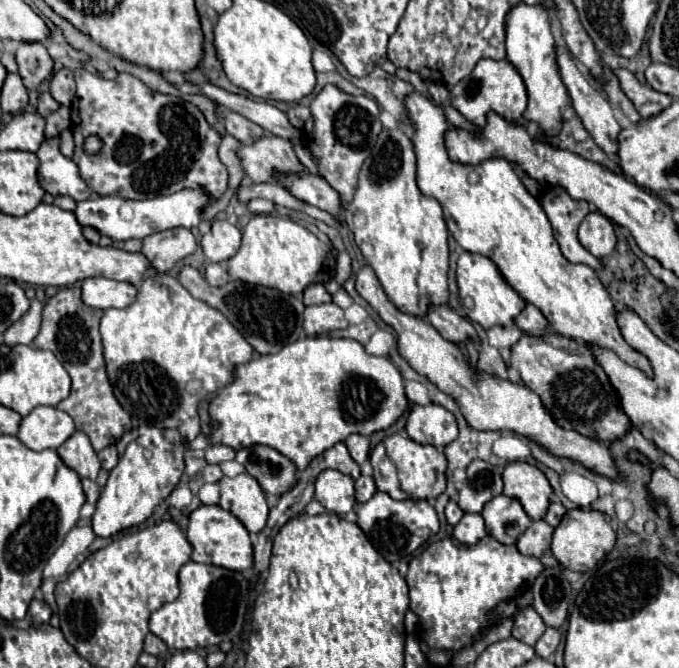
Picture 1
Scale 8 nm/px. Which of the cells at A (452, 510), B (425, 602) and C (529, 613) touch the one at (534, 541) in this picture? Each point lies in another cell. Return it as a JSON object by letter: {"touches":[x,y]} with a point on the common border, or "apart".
{"A":"apart","B":{"touches":[525,554]},"C":"apart"}

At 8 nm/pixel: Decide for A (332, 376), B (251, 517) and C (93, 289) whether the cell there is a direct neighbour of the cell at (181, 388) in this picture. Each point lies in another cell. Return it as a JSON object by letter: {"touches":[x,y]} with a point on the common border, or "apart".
{"A":{"touches":[233,376]},"B":"apart","C":{"touches":[126,305]}}

